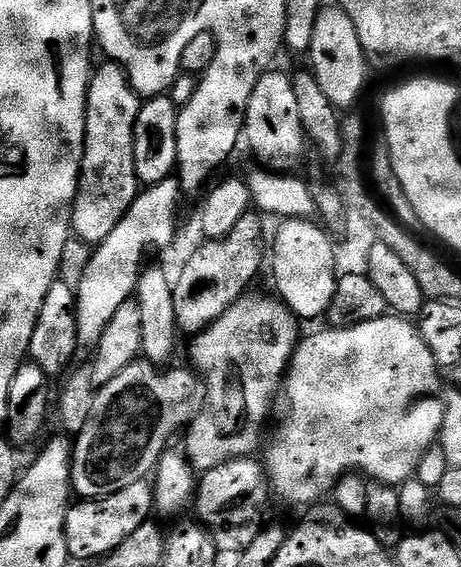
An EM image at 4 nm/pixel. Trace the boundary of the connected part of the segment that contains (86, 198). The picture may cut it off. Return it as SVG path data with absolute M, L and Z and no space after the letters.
M105 63L91 74L88 82L88 102L86 103L86 127L84 128L84 158L80 164L80 182L76 192L76 202L72 205L72 233L81 241L95 247L114 231L118 220L116 201L127 202L138 189L134 171L134 127L142 104L139 93L132 90L128 74L121 65Z

